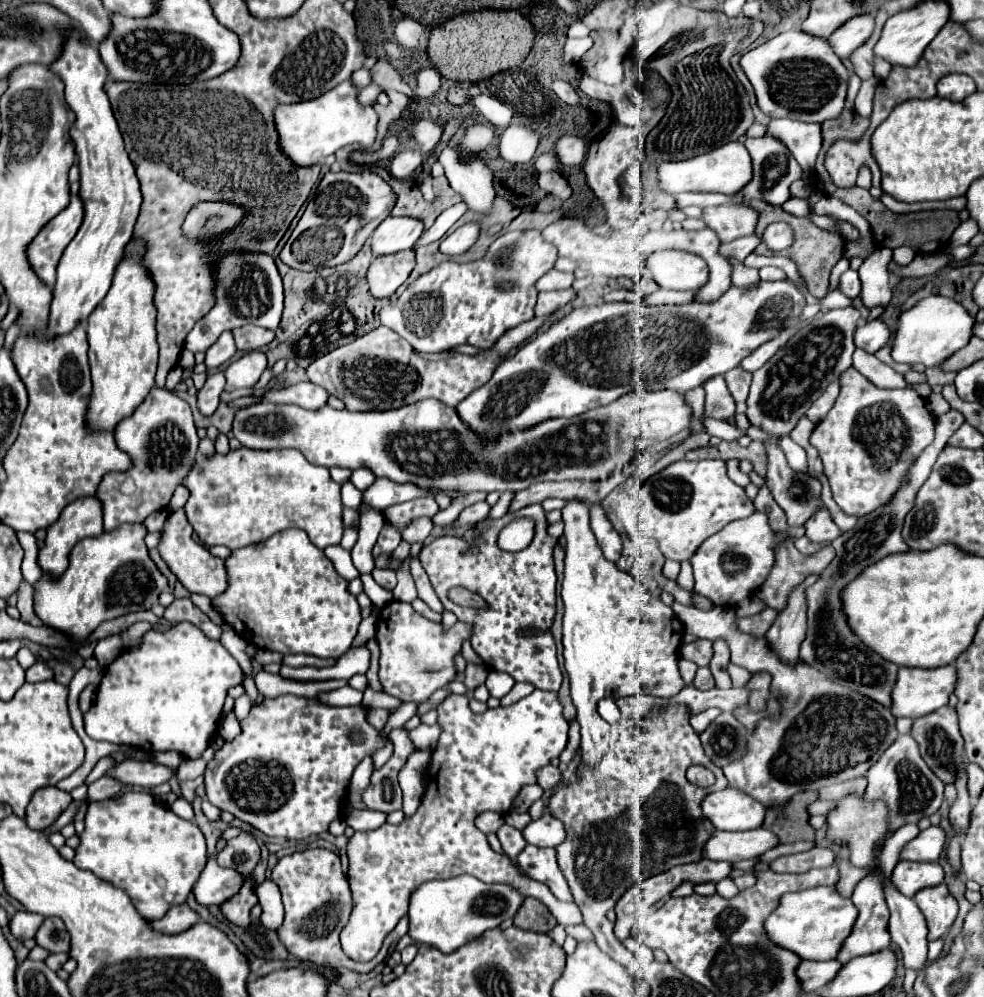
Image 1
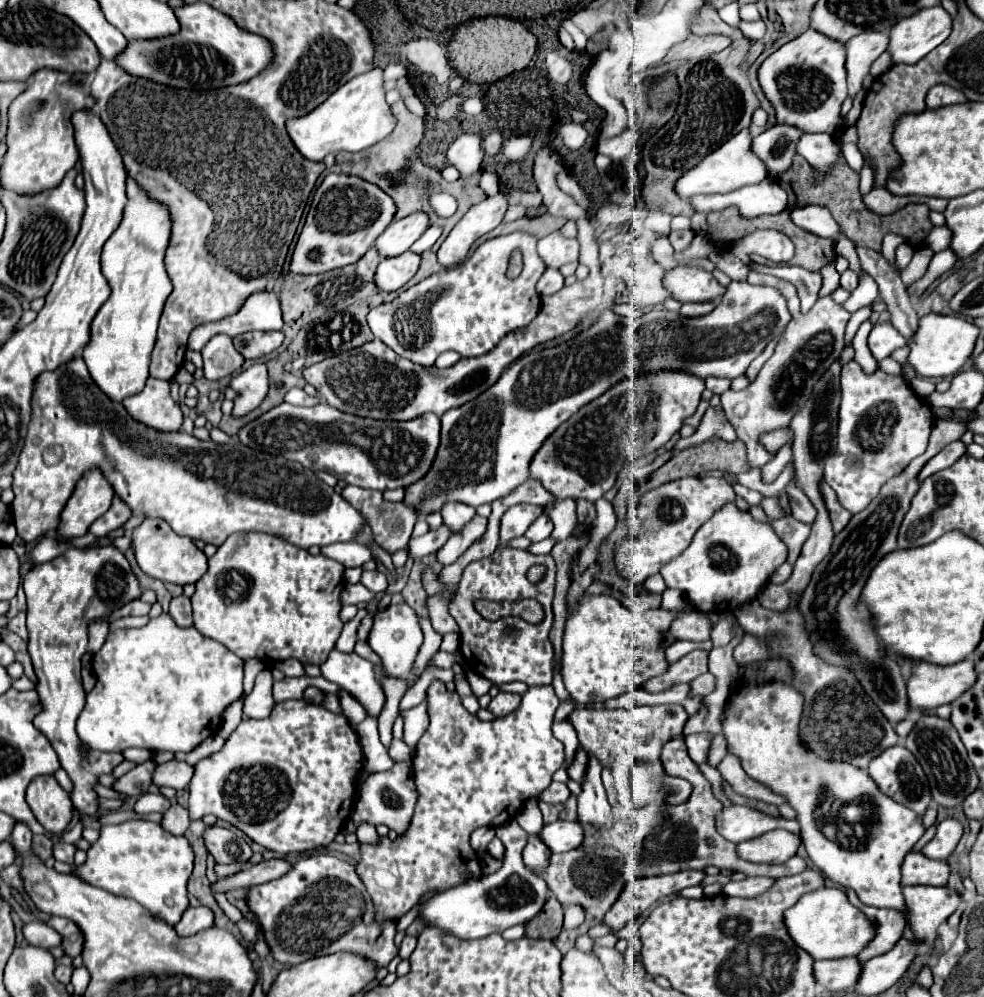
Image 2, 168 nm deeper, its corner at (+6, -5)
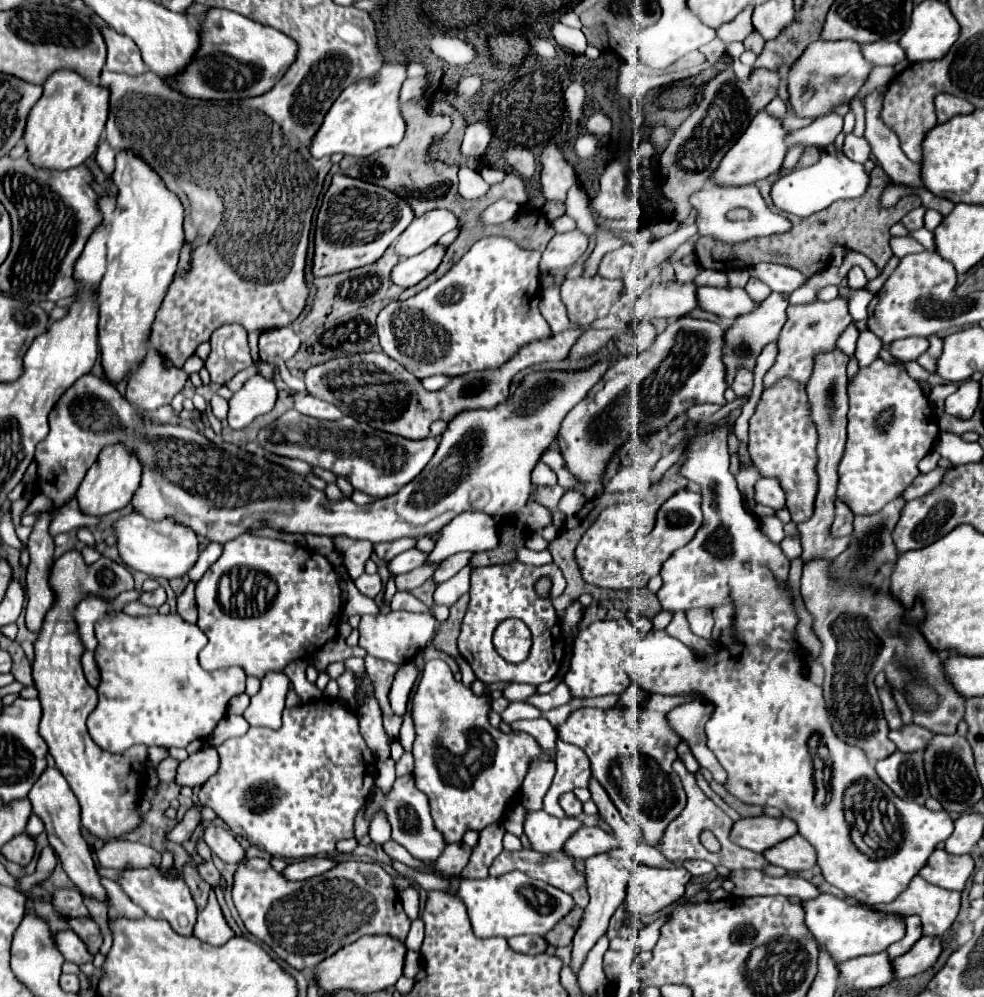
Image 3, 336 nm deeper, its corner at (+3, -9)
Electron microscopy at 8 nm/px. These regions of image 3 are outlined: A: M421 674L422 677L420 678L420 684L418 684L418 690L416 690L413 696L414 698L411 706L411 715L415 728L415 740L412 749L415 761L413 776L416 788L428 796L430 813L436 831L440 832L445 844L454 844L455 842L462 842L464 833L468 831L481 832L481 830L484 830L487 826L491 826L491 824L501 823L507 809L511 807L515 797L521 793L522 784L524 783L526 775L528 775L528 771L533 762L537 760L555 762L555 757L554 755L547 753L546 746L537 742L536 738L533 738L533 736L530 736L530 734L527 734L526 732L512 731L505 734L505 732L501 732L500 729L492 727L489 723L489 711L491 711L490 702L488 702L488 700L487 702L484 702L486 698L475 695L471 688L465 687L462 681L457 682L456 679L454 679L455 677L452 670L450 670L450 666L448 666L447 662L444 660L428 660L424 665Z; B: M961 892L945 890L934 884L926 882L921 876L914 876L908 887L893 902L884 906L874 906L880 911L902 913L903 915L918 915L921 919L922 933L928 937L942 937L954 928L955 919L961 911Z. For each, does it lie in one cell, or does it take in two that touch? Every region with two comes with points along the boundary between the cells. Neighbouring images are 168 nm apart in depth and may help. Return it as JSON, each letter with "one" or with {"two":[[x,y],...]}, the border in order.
{"A":"one","B":"one"}

